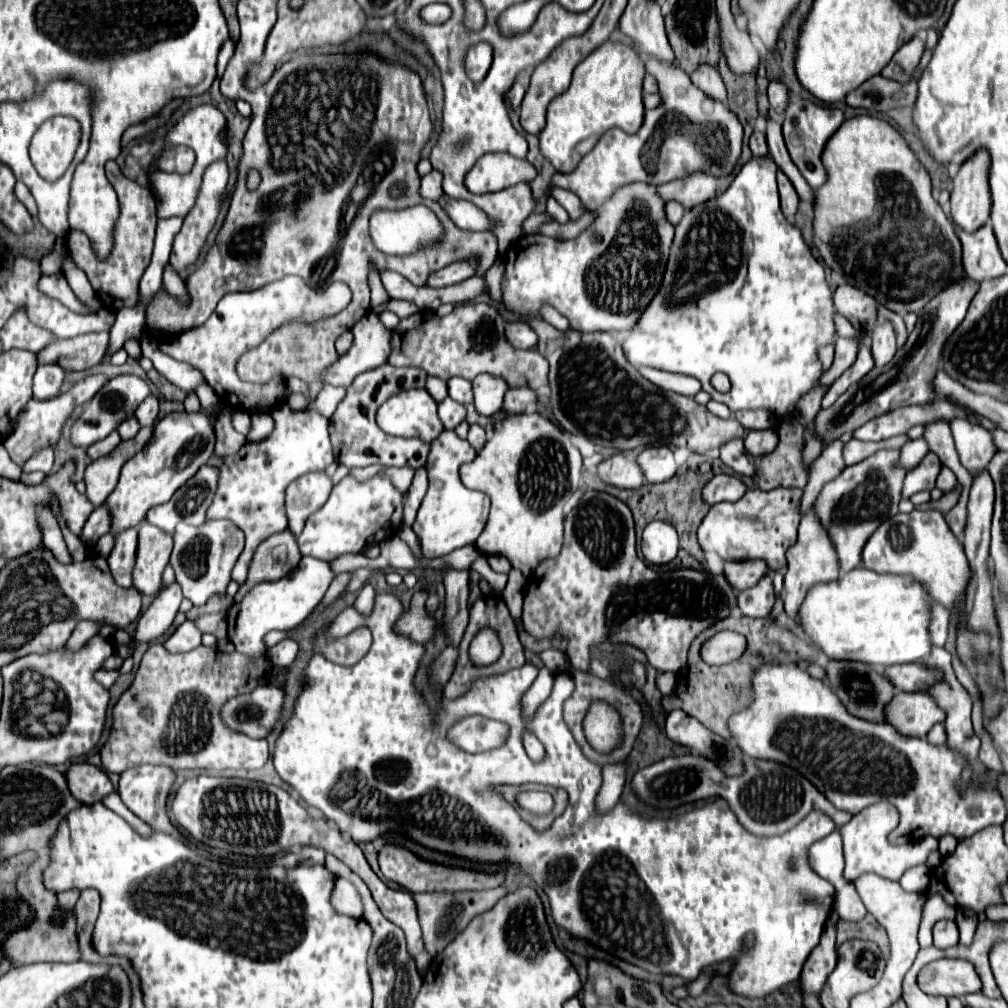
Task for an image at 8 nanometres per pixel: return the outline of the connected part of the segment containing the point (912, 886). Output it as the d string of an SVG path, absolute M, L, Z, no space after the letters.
M918 866L918 868L912 868L912 870L904 872L904 876L900 878L900 886L906 892L914 892L914 894L926 892L928 890L928 868Z

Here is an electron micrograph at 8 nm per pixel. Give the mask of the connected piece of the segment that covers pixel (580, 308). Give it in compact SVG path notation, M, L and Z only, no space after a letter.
M632 182L618 188L600 208L592 210L594 222L576 238L560 240L550 236L526 234L516 240L506 252L506 272L502 278L502 302L518 316L540 316L542 304L550 304L570 320L570 326L580 332L612 332L628 330L636 324L644 304L652 300L660 286L664 264L668 260L674 226L666 220L664 198L654 184Z

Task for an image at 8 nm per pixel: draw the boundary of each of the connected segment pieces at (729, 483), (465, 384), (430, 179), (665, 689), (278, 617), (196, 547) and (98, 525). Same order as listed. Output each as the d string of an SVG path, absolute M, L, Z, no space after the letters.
M718 474L714 476L706 488L702 490L702 498L708 504L718 504L718 502L736 502L746 494L746 484L736 478L736 476L728 476L728 474Z
M454 376L448 380L448 396L460 404L470 404L474 400L472 382L460 376Z
M432 170L430 174L426 174L424 178L422 178L422 182L420 182L420 196L422 198L430 198L430 200L438 200L440 196L442 196L442 188L440 188L440 184L442 184L442 176L440 176L440 172L436 172L436 170Z
M662 672L662 674L658 676L658 688L660 688L662 694L670 696L670 694L674 692L674 686L676 686L676 674L672 674L672 672Z
M304 556L294 572L274 582L258 582L248 590L234 610L228 612L228 638L236 646L236 652L248 660L260 660L266 656L264 636L272 630L292 630L308 618L308 614L320 604L328 586L332 584L334 572L330 562L314 556Z
M214 520L212 524L204 522L198 528L178 524L170 560L176 572L176 580L182 586L184 598L188 598L194 606L204 606L212 596L226 594L230 572L242 550L244 550L244 534L228 520Z
M106 504L98 506L98 508L90 514L90 518L88 518L86 526L84 526L84 536L82 536L82 540L84 540L86 544L96 544L96 540L98 540L102 534L110 532L110 524L112 524L112 512L110 512L110 508L108 508Z

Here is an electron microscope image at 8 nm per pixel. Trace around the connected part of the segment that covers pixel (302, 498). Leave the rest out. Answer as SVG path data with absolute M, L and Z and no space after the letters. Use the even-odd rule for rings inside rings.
M310 472L294 480L286 488L286 514L288 528L298 536L312 512L316 512L328 500L332 480L324 472Z

